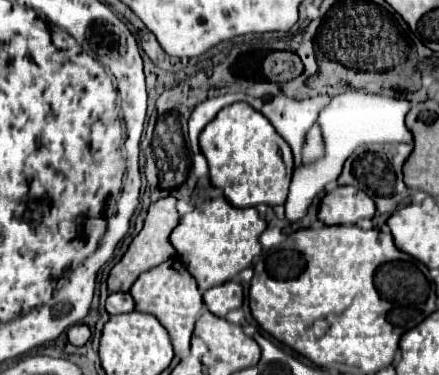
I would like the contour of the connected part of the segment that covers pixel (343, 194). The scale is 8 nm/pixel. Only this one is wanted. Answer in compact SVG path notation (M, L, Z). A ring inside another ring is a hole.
M336 187L332 193L324 195L318 219L326 225L346 225L360 219L372 219L374 213L376 205L366 191L358 187Z

